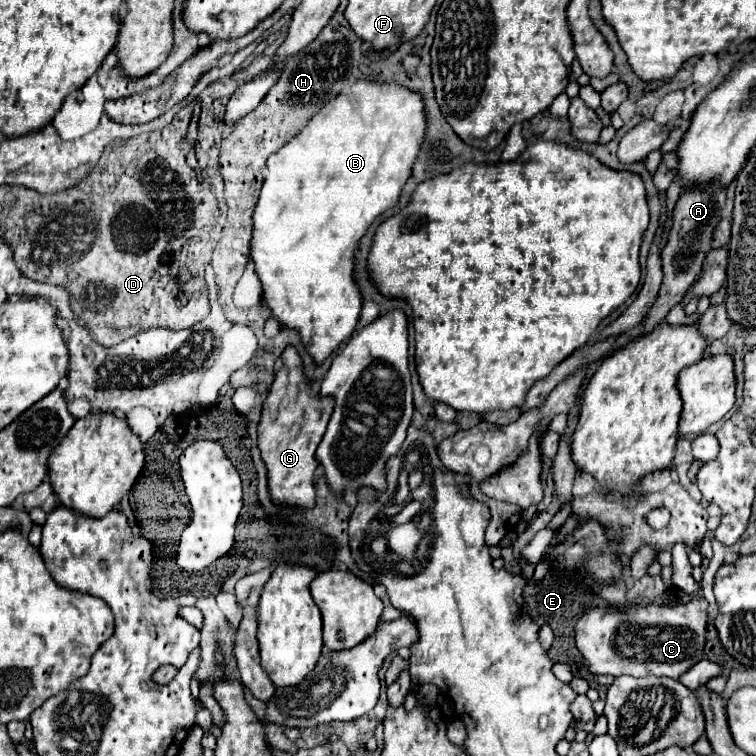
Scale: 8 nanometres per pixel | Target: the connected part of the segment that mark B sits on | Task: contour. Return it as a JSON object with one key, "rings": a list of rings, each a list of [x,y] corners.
{"rings":[[[354,81],[352,87],[346,93],[338,93],[334,99],[330,99],[310,121],[308,125],[296,135],[292,137],[282,149],[278,149],[276,153],[272,153],[268,157],[268,165],[266,165],[266,181],[262,185],[262,193],[254,211],[254,235],[252,235],[252,243],[250,243],[250,257],[254,261],[258,279],[262,281],[262,289],[264,289],[264,301],[272,311],[272,317],[276,317],[282,325],[296,329],[302,335],[302,341],[308,349],[308,353],[314,357],[316,363],[322,363],[336,347],[340,347],[344,341],[348,341],[348,337],[354,333],[358,319],[360,319],[360,309],[362,309],[362,295],[358,289],[358,283],[354,279],[354,251],[358,249],[360,239],[366,235],[370,223],[382,215],[384,211],[392,209],[398,205],[400,193],[406,185],[406,181],[412,175],[412,167],[414,161],[422,149],[422,143],[426,139],[426,131],[428,131],[428,119],[424,113],[424,101],[422,95],[418,91],[410,91],[408,87],[400,85],[400,83],[380,83],[380,81]]]}

